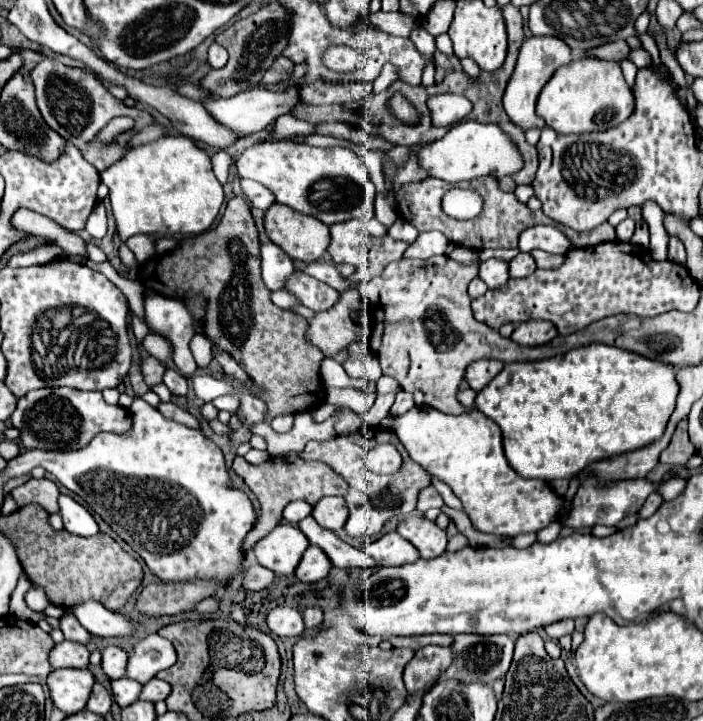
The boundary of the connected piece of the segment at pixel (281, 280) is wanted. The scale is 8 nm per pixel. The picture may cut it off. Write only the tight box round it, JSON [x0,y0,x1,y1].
[262,243,294,291]

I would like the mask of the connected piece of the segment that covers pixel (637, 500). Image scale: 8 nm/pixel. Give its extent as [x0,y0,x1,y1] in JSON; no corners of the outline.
[564,479,656,529]

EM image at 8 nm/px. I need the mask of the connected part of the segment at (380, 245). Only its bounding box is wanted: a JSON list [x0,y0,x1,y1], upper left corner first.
[328,219,408,283]

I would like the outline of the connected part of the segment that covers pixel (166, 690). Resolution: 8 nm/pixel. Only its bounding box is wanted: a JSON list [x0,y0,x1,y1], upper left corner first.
[140,679,170,703]

